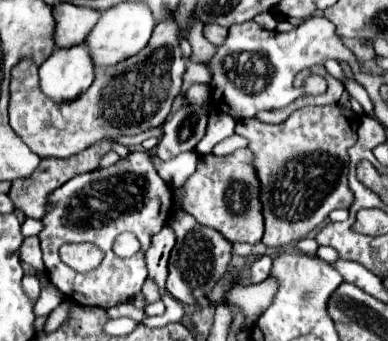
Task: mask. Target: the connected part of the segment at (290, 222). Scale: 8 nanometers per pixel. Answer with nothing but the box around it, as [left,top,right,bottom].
[236,104,359,246]

